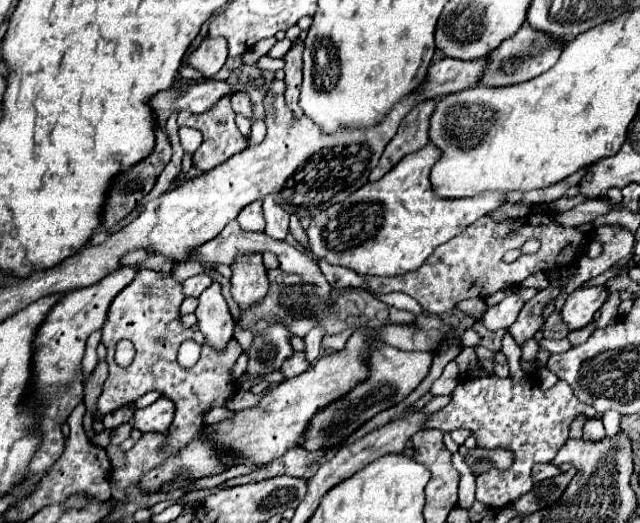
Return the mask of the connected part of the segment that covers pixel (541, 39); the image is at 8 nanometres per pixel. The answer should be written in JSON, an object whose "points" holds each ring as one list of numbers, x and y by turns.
{"points":[[523,25,513,37,505,39,497,49,493,49,485,59,487,59,487,67,479,79,479,85,483,87,507,87,507,85,517,85,517,83,525,83,529,79,539,77,541,73,545,73,549,67,555,65,555,61,561,55,561,45,559,39,555,39,549,33,543,31,535,31,529,25]]}

